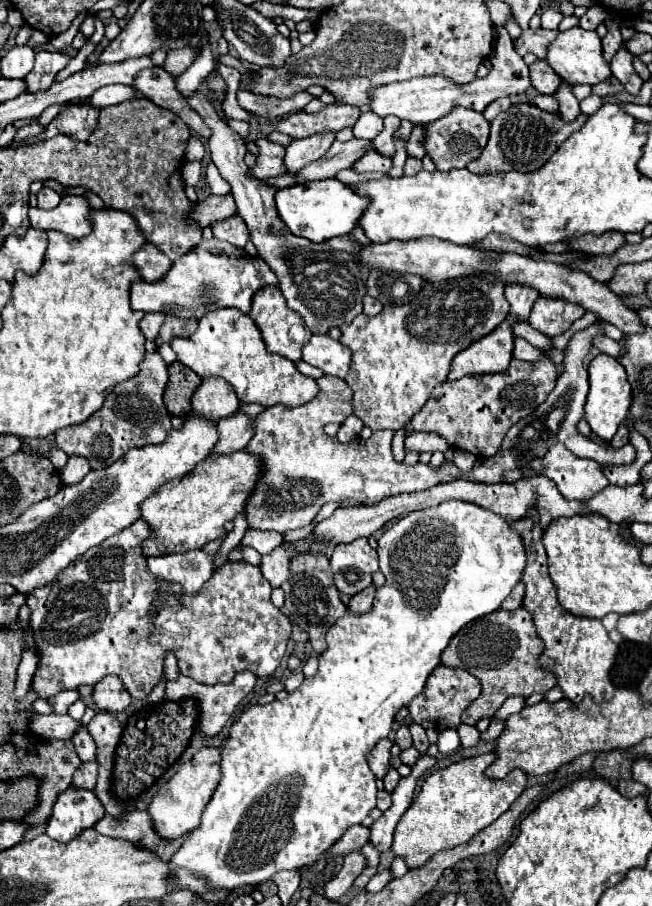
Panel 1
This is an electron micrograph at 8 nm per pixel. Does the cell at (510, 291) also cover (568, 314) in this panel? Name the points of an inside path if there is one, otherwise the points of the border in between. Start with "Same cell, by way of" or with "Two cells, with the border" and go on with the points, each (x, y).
Two cells, with the border (528, 321), (529, 316), (531, 315), (531, 310), (533, 309), (535, 302), (540, 297)

